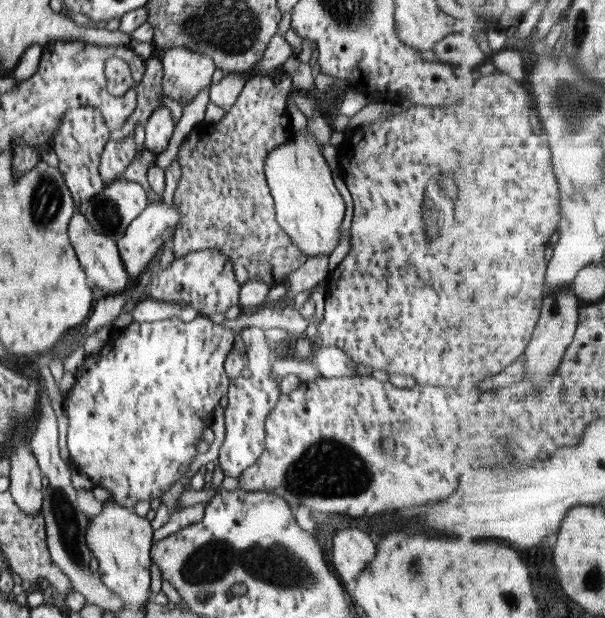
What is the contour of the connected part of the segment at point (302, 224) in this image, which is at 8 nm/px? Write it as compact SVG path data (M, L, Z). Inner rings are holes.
M313 131L293 133L290 139L267 155L264 172L272 198L275 219L291 241L307 255L327 255L337 247L345 202L335 187L331 168L323 157Z

